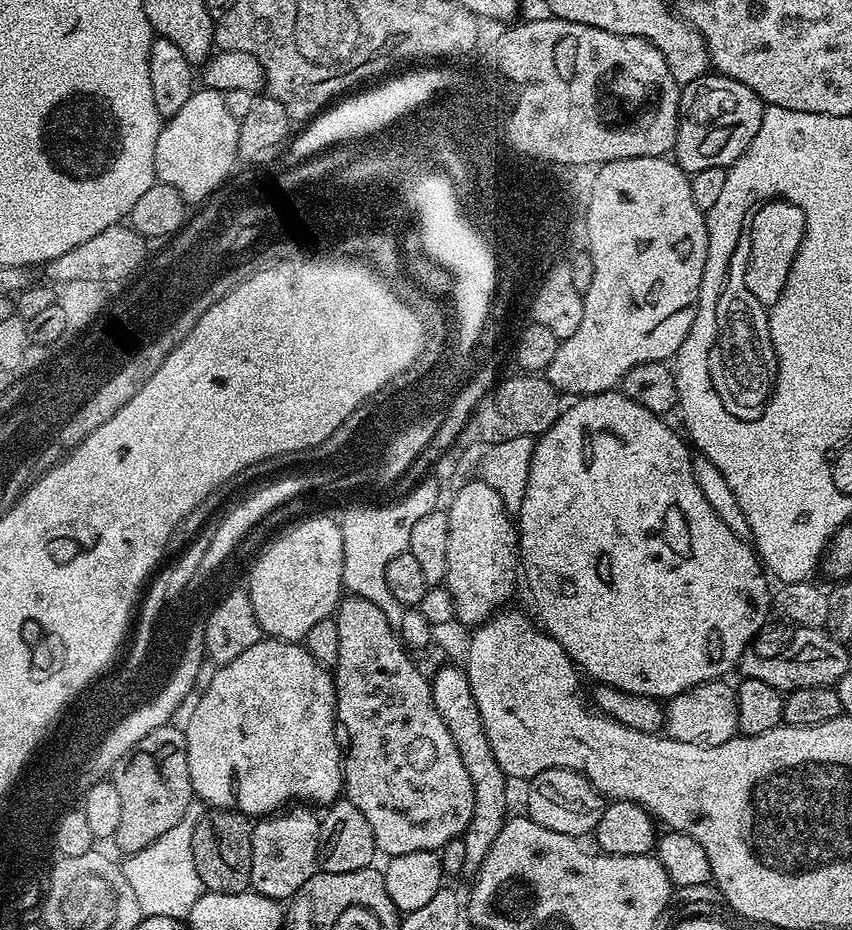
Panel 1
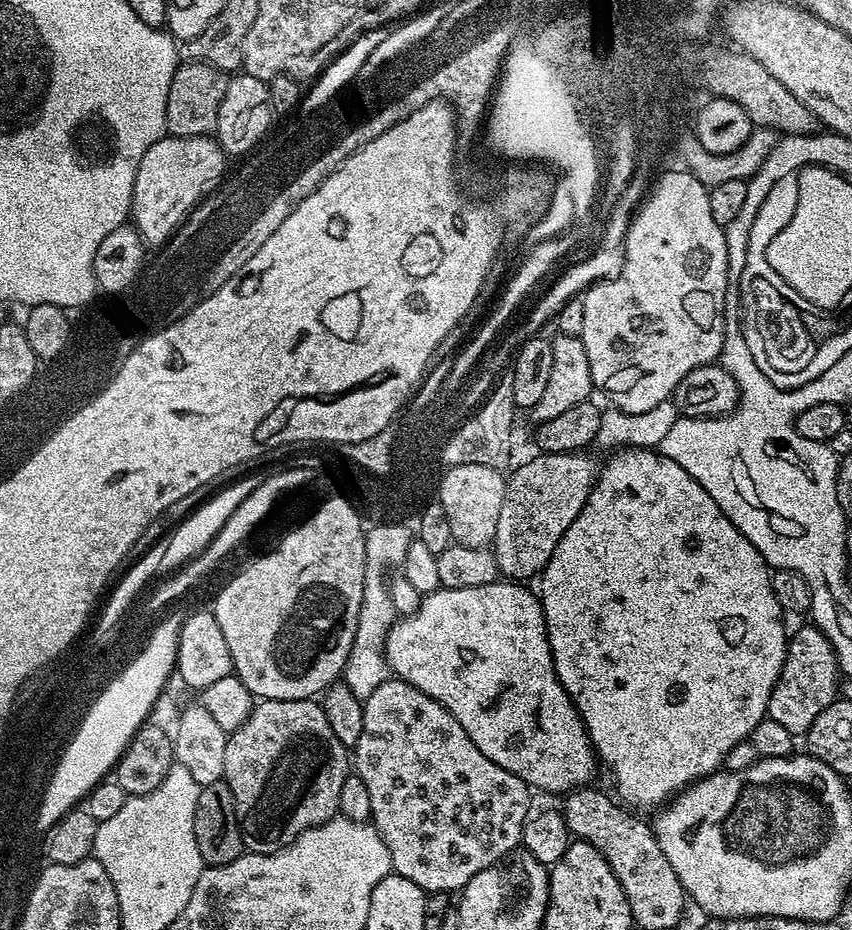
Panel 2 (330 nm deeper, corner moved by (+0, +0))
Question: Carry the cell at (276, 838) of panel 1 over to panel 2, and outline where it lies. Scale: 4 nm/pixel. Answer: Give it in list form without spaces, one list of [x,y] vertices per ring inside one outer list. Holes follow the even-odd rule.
[[[260,700],[252,709],[248,716],[248,721],[242,726],[238,726],[230,733],[226,742],[226,760],[223,783],[230,786],[230,794],[234,794],[234,806],[236,807],[236,817],[240,823],[240,833],[244,839],[245,849],[258,854],[274,854],[286,846],[290,846],[306,830],[310,830],[319,824],[325,824],[337,815],[340,806],[340,795],[342,794],[342,782],[350,775],[350,752],[344,747],[342,742],[330,730],[330,722],[326,722],[323,703],[311,700]]]

